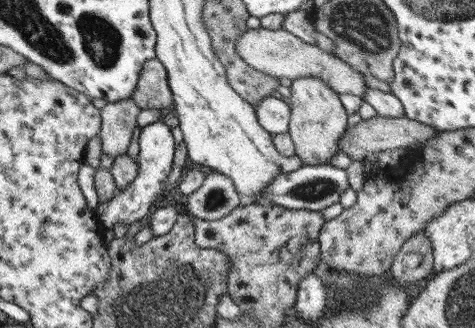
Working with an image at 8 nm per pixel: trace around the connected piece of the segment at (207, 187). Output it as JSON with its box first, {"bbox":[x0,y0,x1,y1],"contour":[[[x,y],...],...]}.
{"bbox":[186,169,243,220],"contour":[[[206,169],[203,184],[186,198],[189,215],[202,220],[218,220],[243,203],[233,180]]]}

